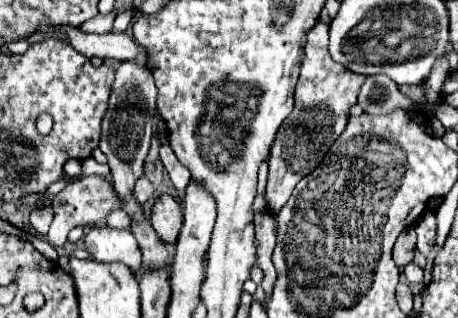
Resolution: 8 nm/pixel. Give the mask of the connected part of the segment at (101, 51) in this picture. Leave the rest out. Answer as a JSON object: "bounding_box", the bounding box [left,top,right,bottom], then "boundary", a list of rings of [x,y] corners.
{"bounding_box":[62,26,140,60],"boundary":[[[62,26],[66,32],[70,46],[80,54],[92,58],[114,58],[114,60],[130,60],[140,54],[140,46],[128,34],[86,34],[72,26]]]}

